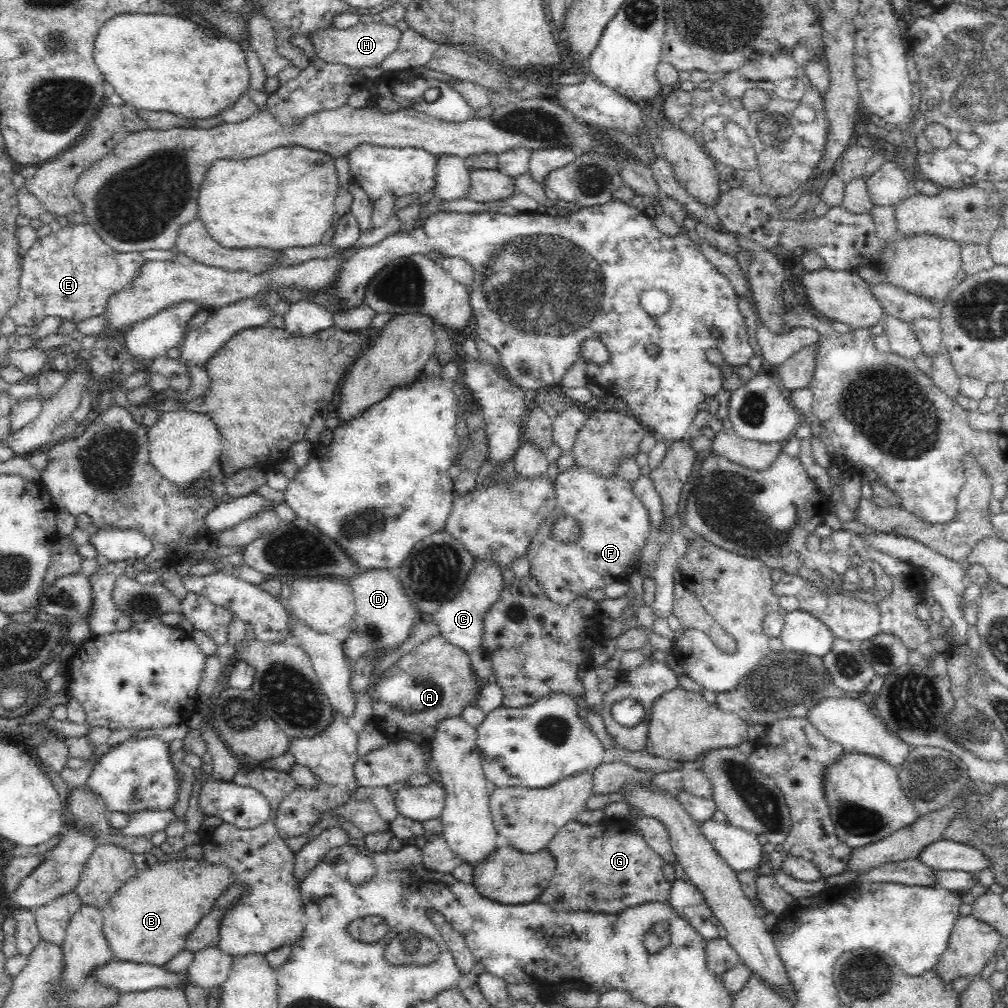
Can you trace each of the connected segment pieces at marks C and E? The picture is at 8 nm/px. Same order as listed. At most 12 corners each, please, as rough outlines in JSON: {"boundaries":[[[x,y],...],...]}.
{"boundaries":[[[478,562],[430,618],[449,644],[480,652],[484,618],[505,584]],[[88,224],[42,232],[10,316],[102,314],[145,260]]]}

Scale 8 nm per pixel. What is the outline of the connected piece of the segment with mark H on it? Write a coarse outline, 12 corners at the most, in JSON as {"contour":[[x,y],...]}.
{"contour":[[396,25],[318,28],[316,58],[362,69],[396,50]]}

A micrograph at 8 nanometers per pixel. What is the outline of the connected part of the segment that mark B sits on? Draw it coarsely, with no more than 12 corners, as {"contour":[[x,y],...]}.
{"contour":[[182,858],[113,892],[102,933],[116,960],[161,966],[234,882]]}

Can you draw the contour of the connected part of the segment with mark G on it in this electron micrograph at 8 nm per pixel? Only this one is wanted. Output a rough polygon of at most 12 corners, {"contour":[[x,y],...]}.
{"contour":[[626,818],[571,820],[536,900],[616,914],[668,901],[663,858]]}

